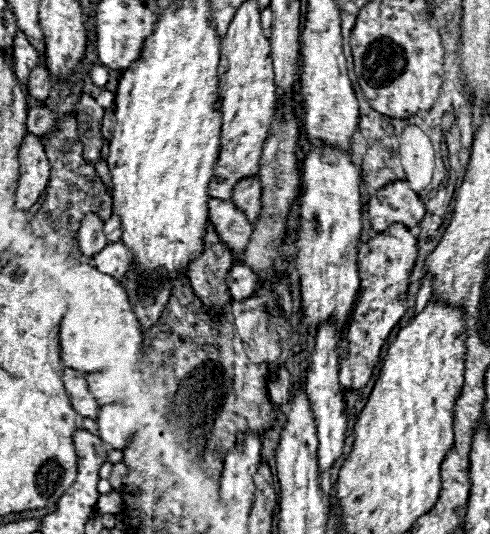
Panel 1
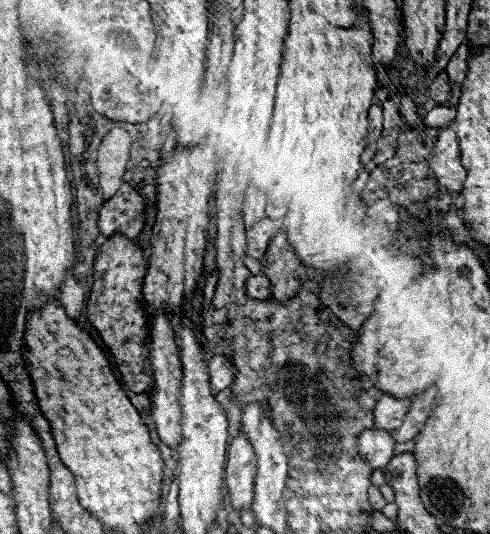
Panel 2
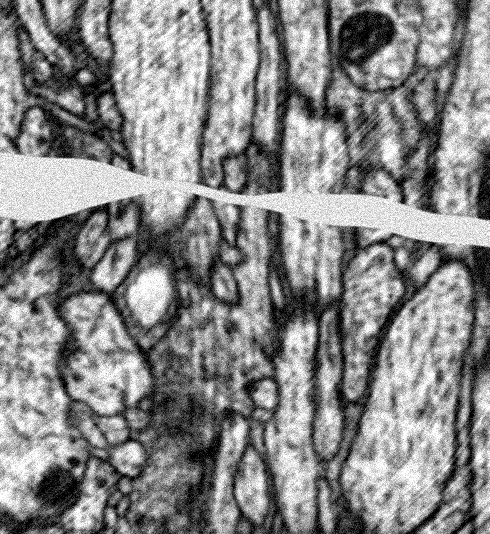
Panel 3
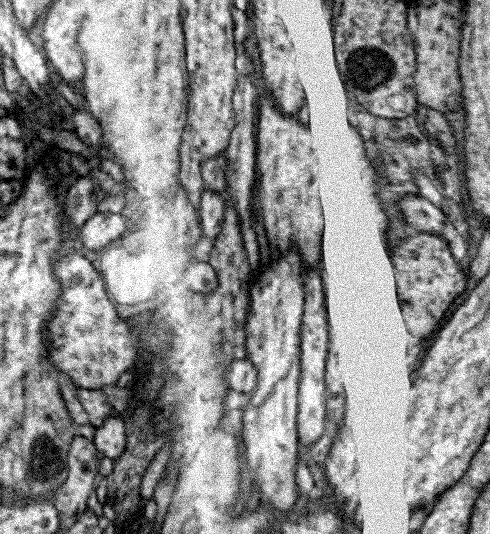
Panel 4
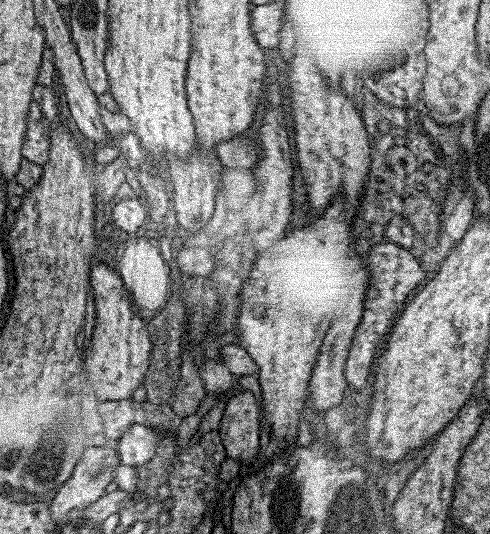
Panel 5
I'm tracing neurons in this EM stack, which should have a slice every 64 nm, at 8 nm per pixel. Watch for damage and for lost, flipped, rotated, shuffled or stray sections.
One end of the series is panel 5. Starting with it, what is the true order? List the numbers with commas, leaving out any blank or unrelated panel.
5, 4, 3, 2, 1

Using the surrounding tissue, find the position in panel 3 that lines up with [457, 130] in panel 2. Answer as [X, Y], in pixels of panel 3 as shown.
[25, 107]

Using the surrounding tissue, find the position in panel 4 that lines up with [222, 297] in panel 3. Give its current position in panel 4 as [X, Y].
[207, 295]

